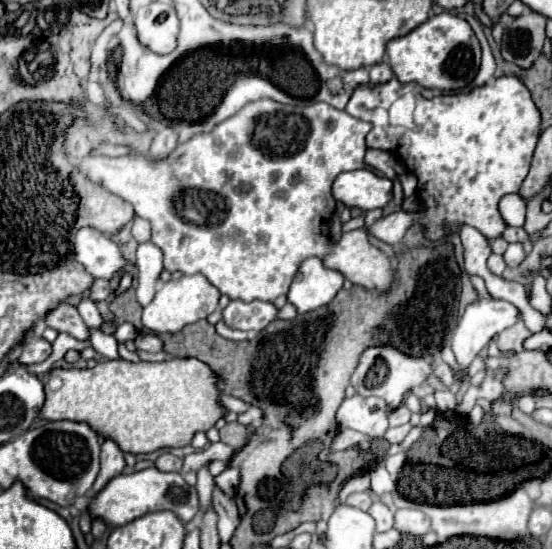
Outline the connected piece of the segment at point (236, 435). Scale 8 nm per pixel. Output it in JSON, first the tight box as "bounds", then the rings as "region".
{"bounds":[219,422,247,450],"region":[[[227,422],[221,430],[219,430],[219,434],[221,434],[221,442],[225,442],[225,444],[229,444],[231,448],[235,448],[235,450],[239,450],[245,442],[247,442],[247,428],[243,426],[243,424],[239,424],[239,422]]]}

